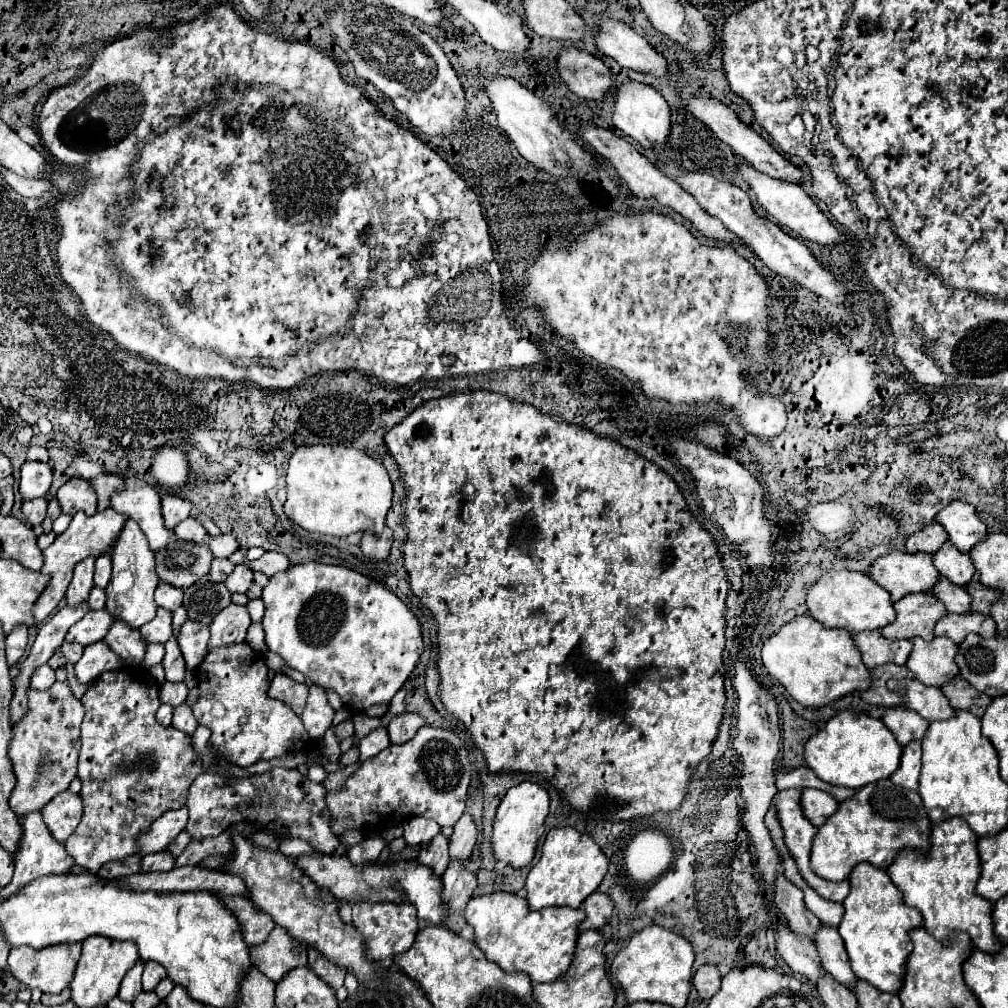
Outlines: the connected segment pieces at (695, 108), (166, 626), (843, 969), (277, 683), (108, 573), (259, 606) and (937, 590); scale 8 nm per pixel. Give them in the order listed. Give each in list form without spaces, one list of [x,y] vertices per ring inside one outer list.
[[[690,96],[686,100],[686,108],[690,110],[692,116],[696,116],[698,120],[702,120],[722,142],[726,142],[738,156],[742,156],[746,162],[750,162],[756,170],[760,172],[766,172],[768,176],[772,178],[780,178],[780,180],[788,180],[788,182],[794,182],[798,184],[802,180],[802,172],[792,164],[788,162],[784,156],[780,156],[764,138],[760,138],[754,130],[750,130],[748,126],[744,126],[738,116],[722,102],[714,100],[714,98],[702,98],[702,96]]]
[[[158,608],[154,620],[146,622],[140,628],[140,634],[142,634],[144,642],[160,642],[160,644],[164,644],[174,634],[174,630],[172,630],[172,612]]]
[[[822,926],[822,930],[818,932],[816,938],[816,946],[818,946],[818,954],[822,954],[822,968],[838,982],[842,982],[842,986],[854,990],[856,986],[856,976],[850,968],[848,962],[848,954],[844,948],[844,942],[838,934],[836,928],[830,926]]]
[[[276,674],[272,684],[270,684],[268,696],[276,698],[276,700],[282,700],[284,704],[288,704],[294,710],[294,714],[300,716],[304,712],[304,708],[306,708],[308,686],[298,684],[298,682],[294,682],[292,678],[288,678],[284,674]]]
[[[98,556],[96,558],[96,570],[94,570],[94,584],[98,588],[104,588],[112,578],[112,562],[108,556]]]
[[[260,598],[248,600],[246,608],[248,608],[248,614],[250,614],[252,622],[260,622],[260,620],[262,620],[262,614],[264,614],[264,604],[262,604],[262,600],[260,600]]]
[[[940,578],[940,580],[932,586],[930,594],[936,596],[938,600],[942,600],[948,612],[964,614],[964,612],[970,610],[972,598],[970,598],[970,594],[966,592],[966,588],[962,588],[962,586],[958,586],[958,584],[952,584],[952,582],[946,580],[946,578]]]

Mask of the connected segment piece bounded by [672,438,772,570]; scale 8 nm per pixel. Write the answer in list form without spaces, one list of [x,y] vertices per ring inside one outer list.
[[[674,438],[672,444],[678,460],[694,474],[694,480],[698,484],[698,496],[710,520],[716,522],[726,532],[726,536],[742,548],[742,554],[746,554],[750,568],[762,570],[764,566],[768,566],[772,562],[770,556],[772,532],[770,532],[770,522],[764,518],[764,504],[762,504],[764,492],[758,480],[736,460],[718,454],[702,444],[682,440],[682,438]]]

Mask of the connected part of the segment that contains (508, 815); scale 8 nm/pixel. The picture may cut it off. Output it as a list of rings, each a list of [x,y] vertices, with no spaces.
[[[522,782],[518,786],[510,788],[498,806],[494,826],[492,826],[494,858],[510,864],[512,868],[528,866],[534,858],[534,850],[536,850],[536,842],[538,842],[538,828],[544,824],[544,820],[548,816],[548,806],[550,806],[548,792],[534,782]]]

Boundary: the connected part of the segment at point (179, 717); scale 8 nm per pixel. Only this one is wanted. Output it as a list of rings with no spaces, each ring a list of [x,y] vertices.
[[[188,704],[174,708],[172,728],[176,728],[176,730],[180,730],[180,732],[184,732],[184,734],[190,736],[196,730],[196,726],[198,726],[198,722],[196,722],[196,718],[194,718],[194,714],[192,714],[192,710],[190,710]]]

